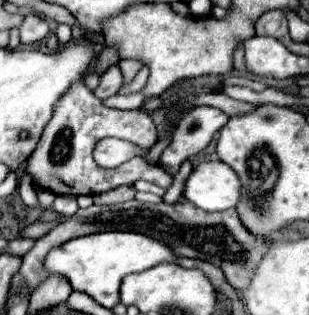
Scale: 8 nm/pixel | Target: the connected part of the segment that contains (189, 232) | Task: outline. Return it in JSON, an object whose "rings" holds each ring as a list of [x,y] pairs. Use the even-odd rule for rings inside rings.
{"rings":[[[130,200],[124,204],[114,206],[90,206],[86,210],[78,210],[74,216],[70,216],[66,222],[58,224],[54,230],[50,230],[46,236],[38,238],[34,248],[22,258],[20,274],[26,278],[30,290],[34,290],[40,282],[44,282],[44,272],[40,272],[40,264],[44,262],[44,256],[50,248],[60,246],[68,242],[70,238],[78,238],[84,234],[94,232],[108,232],[108,230],[126,230],[126,232],[142,232],[150,238],[156,238],[174,252],[174,256],[186,256],[186,258],[198,258],[206,260],[210,264],[216,264],[224,270],[228,282],[242,290],[248,286],[248,280],[252,278],[252,272],[256,270],[256,264],[264,256],[264,244],[256,242],[252,234],[242,228],[240,218],[236,212],[224,210],[224,212],[204,212],[196,208],[192,202],[182,200],[176,204],[142,204],[138,200]]]}

